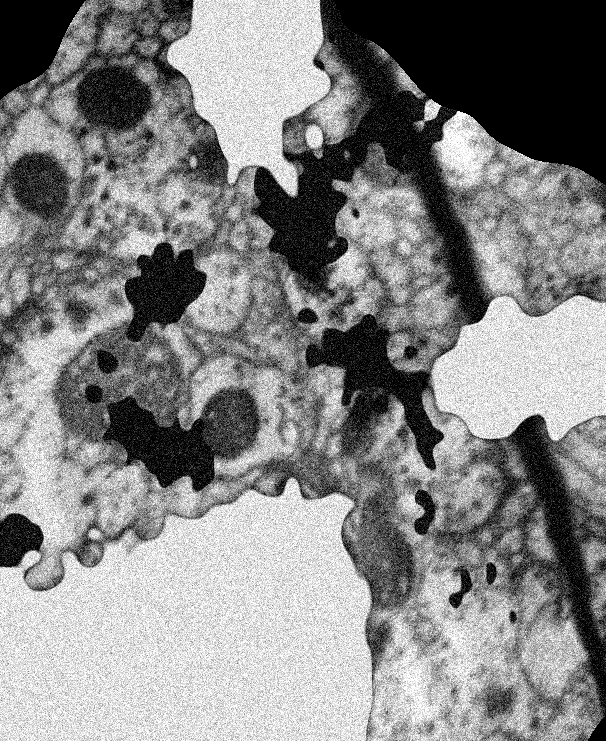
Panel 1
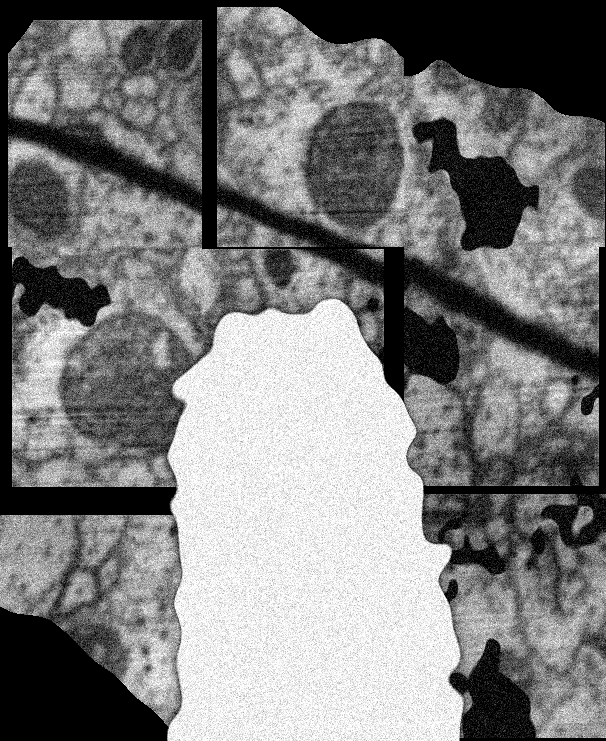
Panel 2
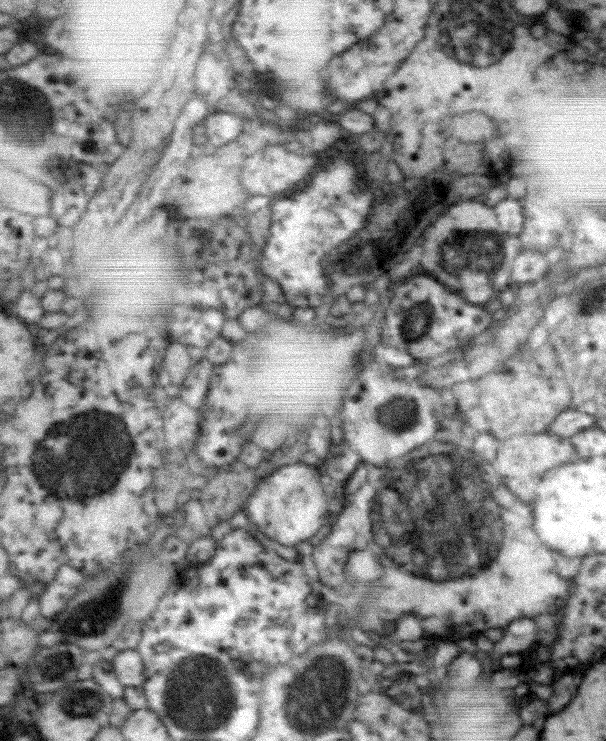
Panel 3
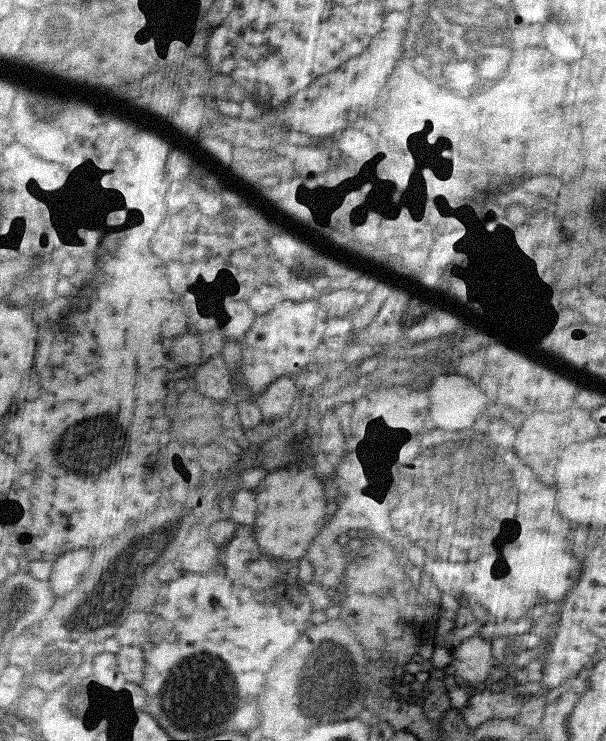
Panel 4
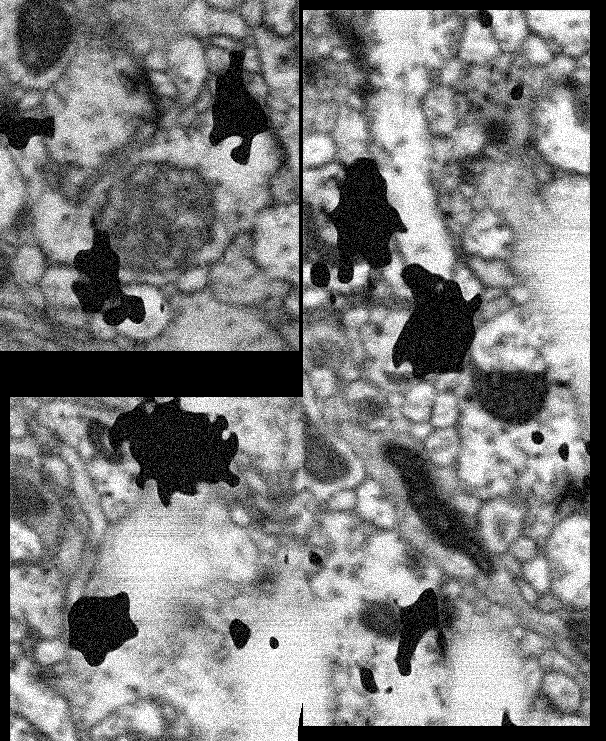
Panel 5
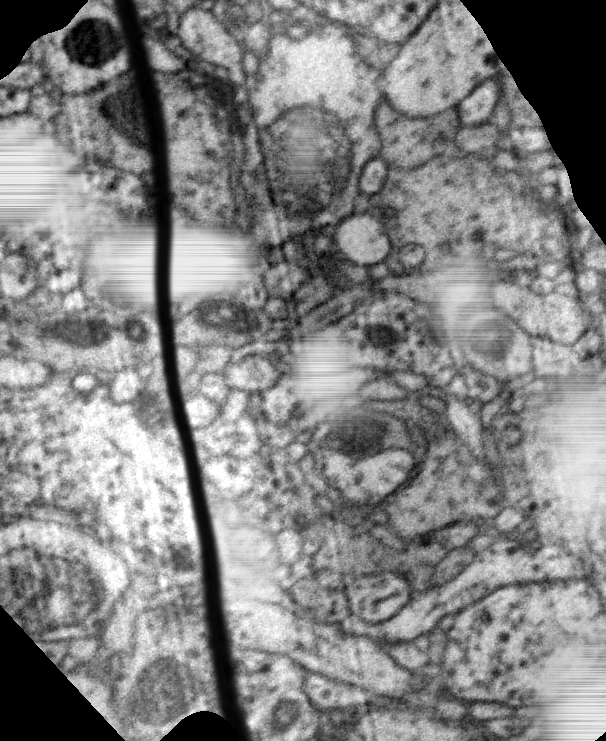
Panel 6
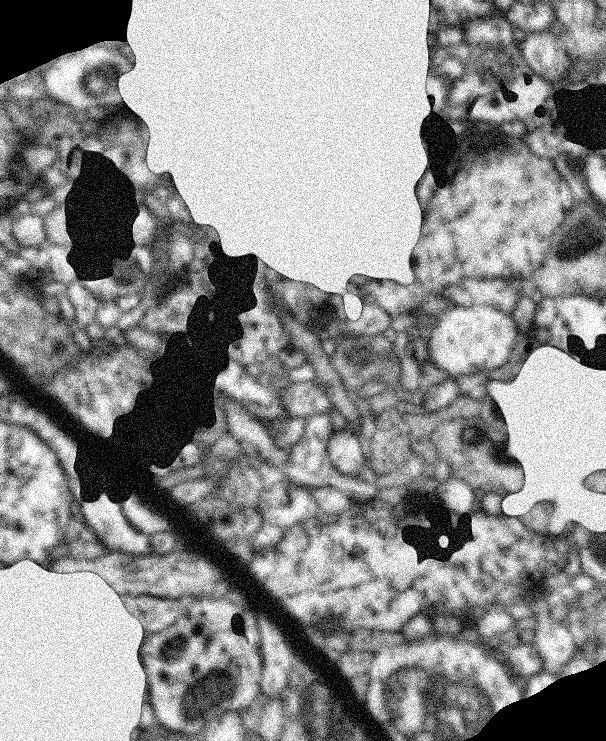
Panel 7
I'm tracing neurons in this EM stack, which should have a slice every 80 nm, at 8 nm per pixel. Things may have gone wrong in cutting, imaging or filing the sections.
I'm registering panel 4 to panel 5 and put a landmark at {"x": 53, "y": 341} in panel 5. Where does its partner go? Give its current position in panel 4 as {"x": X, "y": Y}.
{"x": 369, "y": 368}

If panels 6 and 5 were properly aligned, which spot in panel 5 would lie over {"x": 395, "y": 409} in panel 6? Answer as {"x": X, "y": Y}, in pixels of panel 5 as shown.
{"x": 58, "y": 500}

